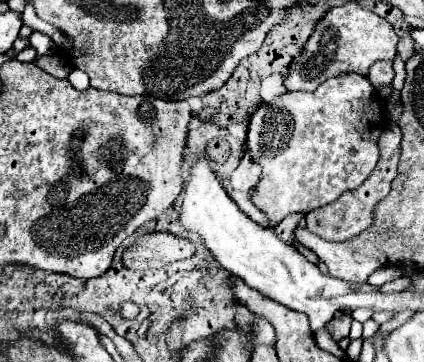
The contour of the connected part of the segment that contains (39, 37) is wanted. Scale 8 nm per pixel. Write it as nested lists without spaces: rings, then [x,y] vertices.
[[[34,31],[28,39],[30,39],[30,45],[36,49],[36,57],[44,57],[44,55],[52,55],[54,53],[54,43],[44,33]]]

